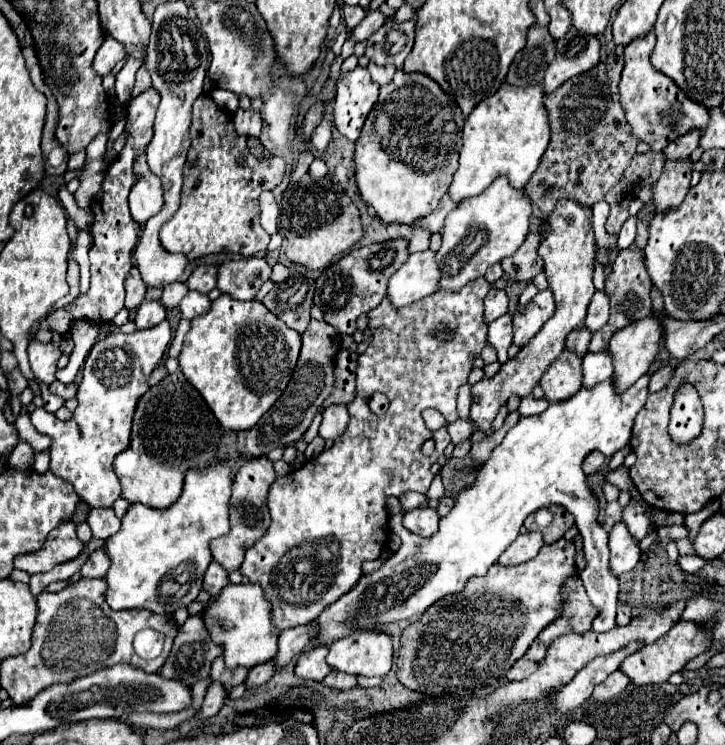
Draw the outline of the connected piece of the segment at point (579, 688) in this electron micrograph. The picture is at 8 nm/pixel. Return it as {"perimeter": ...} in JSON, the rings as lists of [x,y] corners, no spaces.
{"perimeter":[[[631,641],[629,645],[625,645],[623,649],[611,653],[611,655],[603,655],[603,657],[595,657],[595,661],[589,661],[559,693],[555,699],[555,709],[559,713],[577,709],[585,699],[591,697],[593,687],[599,685],[609,673],[617,671],[623,663],[623,659],[639,649],[643,649],[643,641]]]}

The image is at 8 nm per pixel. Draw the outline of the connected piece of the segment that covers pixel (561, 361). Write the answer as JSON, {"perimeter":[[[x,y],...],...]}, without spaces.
{"perimeter":[[[563,351],[543,373],[541,387],[545,391],[545,399],[555,403],[567,397],[573,397],[583,385],[583,359],[577,353]]]}

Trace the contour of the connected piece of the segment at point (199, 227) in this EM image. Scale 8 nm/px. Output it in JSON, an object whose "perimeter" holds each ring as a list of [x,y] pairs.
{"perimeter":[[[211,95],[197,97],[193,105],[193,123],[191,123],[191,149],[187,153],[187,163],[183,169],[183,189],[181,189],[181,205],[175,215],[163,223],[159,231],[161,247],[169,253],[183,253],[189,261],[195,261],[213,253],[229,253],[251,257],[265,251],[269,243],[269,235],[259,225],[259,195],[263,191],[271,191],[277,187],[277,181],[283,181],[287,163],[283,157],[271,159],[255,159],[247,153],[245,139],[239,139],[227,109],[219,107]]]}

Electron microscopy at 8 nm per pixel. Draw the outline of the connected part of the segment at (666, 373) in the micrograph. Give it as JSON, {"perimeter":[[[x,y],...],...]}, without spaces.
{"perimeter":[[[663,367],[663,369],[659,369],[659,371],[655,371],[653,375],[651,375],[651,381],[649,381],[649,391],[651,393],[657,393],[657,391],[661,391],[667,383],[669,383],[669,379],[673,377],[673,367]]]}

